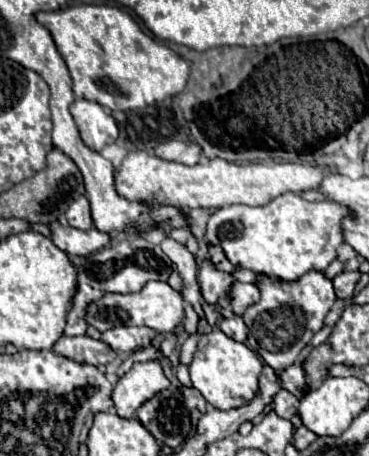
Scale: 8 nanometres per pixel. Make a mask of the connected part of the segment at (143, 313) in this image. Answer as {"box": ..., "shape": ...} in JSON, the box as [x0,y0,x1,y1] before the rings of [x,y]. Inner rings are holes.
{"box":[87,282,183,332],"shape":[[[147,282],[147,286],[137,294],[105,294],[87,310],[87,322],[101,332],[113,326],[149,326],[157,332],[173,332],[183,318],[183,296],[167,282]]]}

